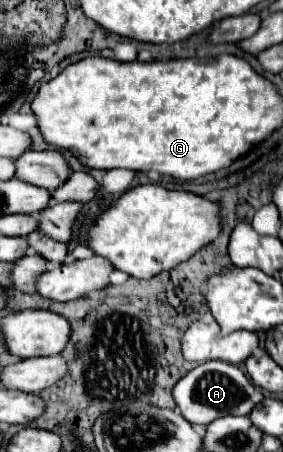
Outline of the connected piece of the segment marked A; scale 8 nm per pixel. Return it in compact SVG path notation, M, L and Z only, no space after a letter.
M206 361L194 367L174 387L174 401L180 413L190 423L198 425L208 425L224 415L248 415L262 399L264 399L262 391L254 383L250 383L244 371L224 361Z

